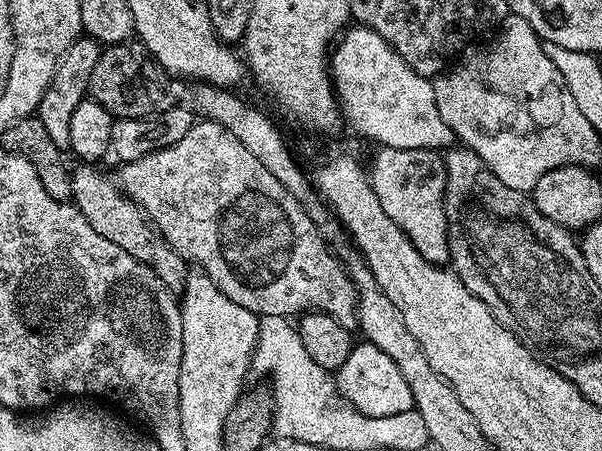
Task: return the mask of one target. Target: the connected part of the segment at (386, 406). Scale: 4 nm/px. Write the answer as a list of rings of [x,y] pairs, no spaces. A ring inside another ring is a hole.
[[[367,340],[354,344],[347,361],[337,368],[335,380],[342,398],[368,417],[400,415],[402,411],[413,408],[411,387],[407,387],[407,379],[403,379],[399,367],[395,367],[390,357]]]

